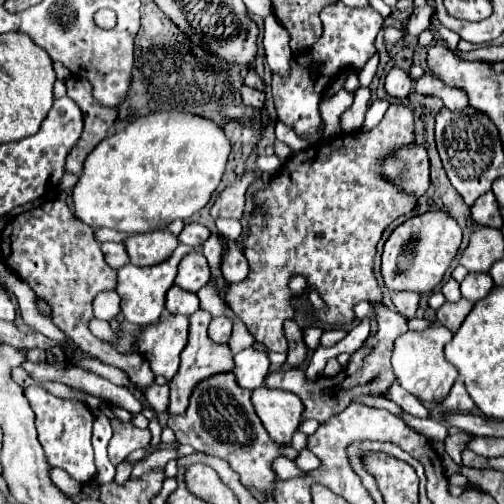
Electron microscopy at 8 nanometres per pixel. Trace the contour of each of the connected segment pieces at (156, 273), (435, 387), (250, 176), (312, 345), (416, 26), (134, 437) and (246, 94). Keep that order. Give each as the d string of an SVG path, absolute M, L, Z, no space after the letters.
M179 243L178 248L172 252L172 256L156 266L148 266L148 268L140 268L140 266L134 266L134 264L126 264L118 270L118 284L116 284L116 292L120 296L120 310L122 310L122 316L132 322L132 324L152 324L152 320L158 320L160 314L164 312L164 298L166 298L166 292L170 290L170 286L174 284L174 278L176 278L176 254L188 254L188 252L194 251L193 247Z
M434 324L432 328L422 332L408 330L406 334L402 334L396 340L392 354L392 366L398 384L416 398L420 398L422 402L442 402L448 396L458 376L458 370L444 356L444 346L450 340L452 340L452 332L440 324Z
M246 170L240 180L236 180L230 186L226 186L220 192L220 196L216 198L214 206L210 208L212 217L240 220L242 218L242 210L244 210L244 194L246 194L246 188L256 178L260 178L260 174L256 170Z
M304 328L306 332L306 344L310 350L316 350L320 346L320 336L322 336L322 330L320 328Z
M426 4L426 6L422 6L422 8L414 8L414 12L412 12L410 20L408 20L408 26L406 26L408 34L418 36L418 34L424 32L426 28L430 28L430 16L432 16L432 14L434 14L434 8L432 8L430 4Z
M118 418L110 420L114 428L114 436L108 444L108 458L116 466L126 460L126 456L138 448L146 448L150 444L150 430L140 430L134 424L124 424Z
M244 86L244 88L242 88L242 100L244 100L246 106L262 108L264 102L266 102L266 94L264 94L264 92L258 92L258 90L254 90L254 88Z

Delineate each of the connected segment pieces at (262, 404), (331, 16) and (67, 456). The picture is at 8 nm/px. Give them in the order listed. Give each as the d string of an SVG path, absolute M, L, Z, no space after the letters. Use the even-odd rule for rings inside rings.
M260 386L252 394L252 402L272 440L280 444L290 444L294 432L302 422L302 400L286 390Z
M342 2L324 6L320 12L320 20L324 26L322 38L312 48L292 54L290 76L288 78L272 76L272 96L274 96L278 120L294 128L298 136L302 136L304 132L316 132L316 124L320 124L322 120L318 102L322 100L330 82L346 68L362 70L364 64L376 54L374 40L384 24L382 16L374 8L370 6L348 8Z
M38 385L26 388L24 393L36 414L38 440L44 448L48 464L66 470L80 484L90 484L88 480L92 480L96 474L94 450L90 444L92 424L94 424L92 412L84 404L74 402L74 400L60 400L60 398L48 394L44 388Z

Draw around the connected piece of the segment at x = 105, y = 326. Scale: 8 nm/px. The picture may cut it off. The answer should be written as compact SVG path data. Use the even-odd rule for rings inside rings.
M92 318L90 320L90 330L92 330L92 334L96 336L96 338L100 338L100 340L114 340L116 336L114 336L114 332L112 332L112 328L110 328L110 324L108 322L102 322L102 320L96 320L96 318Z

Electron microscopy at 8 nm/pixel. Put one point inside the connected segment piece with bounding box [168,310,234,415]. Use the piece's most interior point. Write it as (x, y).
(202, 358)

